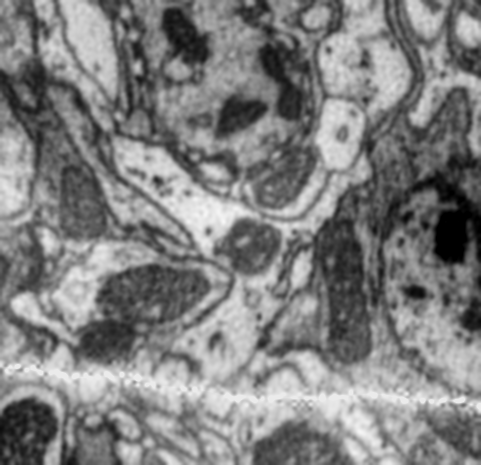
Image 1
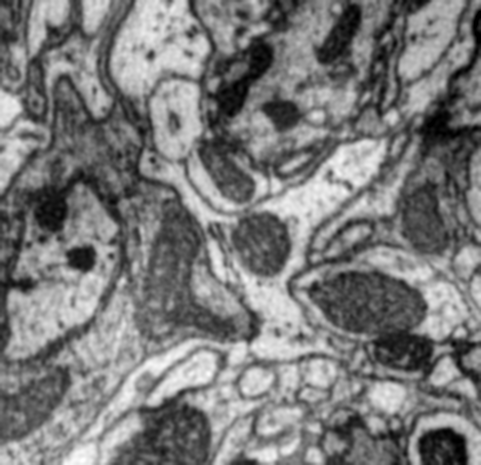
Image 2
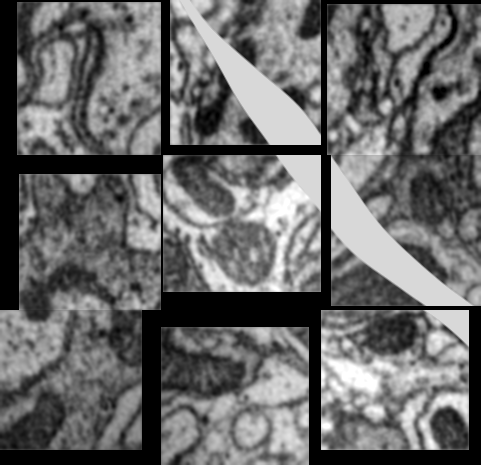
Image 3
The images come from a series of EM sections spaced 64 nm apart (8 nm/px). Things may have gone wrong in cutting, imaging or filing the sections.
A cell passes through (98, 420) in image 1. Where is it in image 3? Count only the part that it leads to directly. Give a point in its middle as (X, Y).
(377, 412)

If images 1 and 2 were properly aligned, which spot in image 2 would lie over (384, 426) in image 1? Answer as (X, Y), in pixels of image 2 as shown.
(86, 416)

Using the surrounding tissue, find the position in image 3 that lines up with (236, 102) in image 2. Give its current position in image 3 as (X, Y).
(209, 124)

